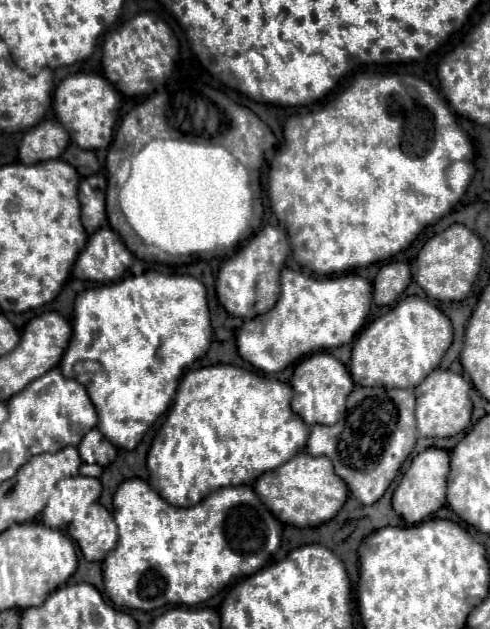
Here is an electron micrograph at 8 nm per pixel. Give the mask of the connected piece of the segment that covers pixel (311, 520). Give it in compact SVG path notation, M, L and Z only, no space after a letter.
M299 453L285 465L263 473L255 483L255 493L269 511L283 523L293 527L319 527L331 521L347 501L347 485L335 475L333 463L327 457Z

